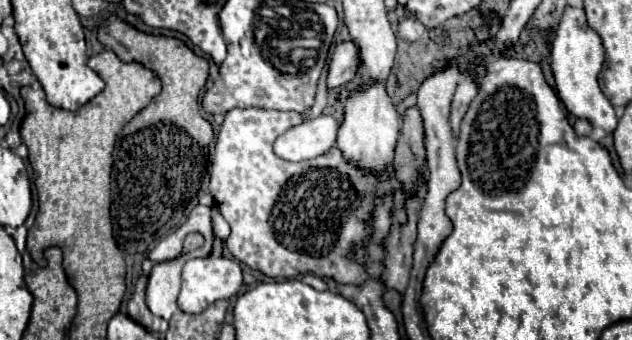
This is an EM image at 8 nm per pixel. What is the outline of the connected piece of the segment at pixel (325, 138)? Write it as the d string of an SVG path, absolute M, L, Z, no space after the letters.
M332 116L308 118L298 126L292 126L274 142L274 152L290 162L302 162L316 158L336 144L338 122Z

